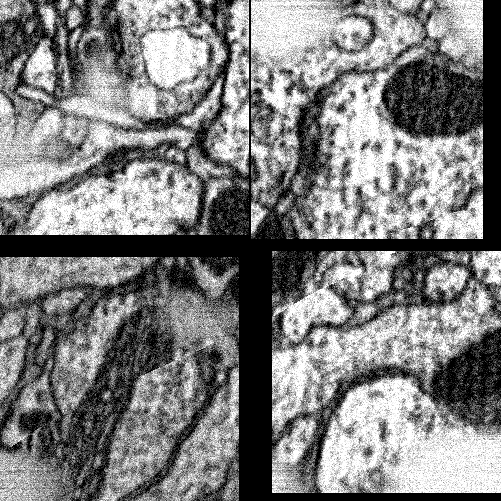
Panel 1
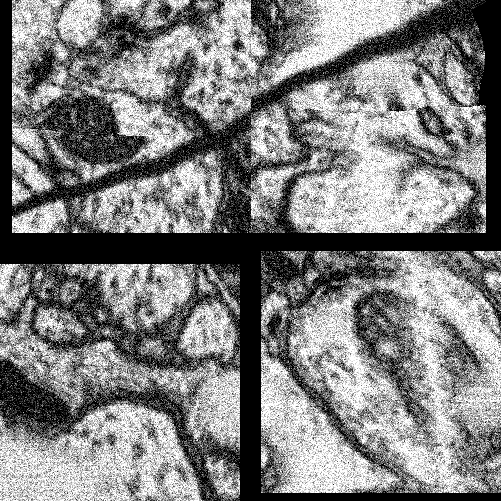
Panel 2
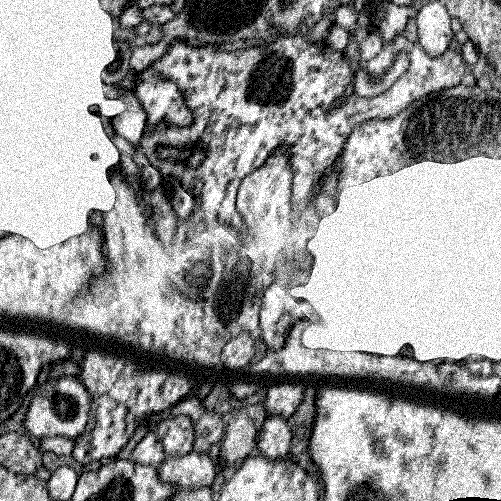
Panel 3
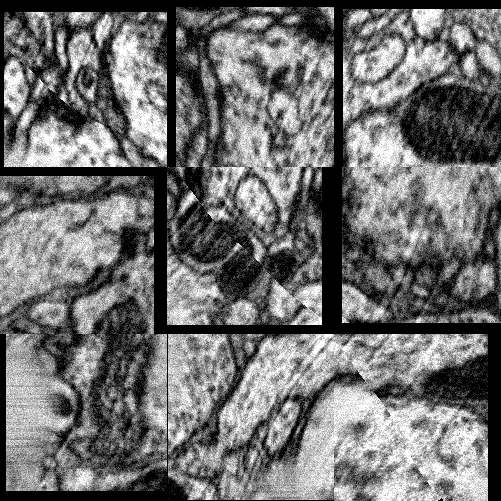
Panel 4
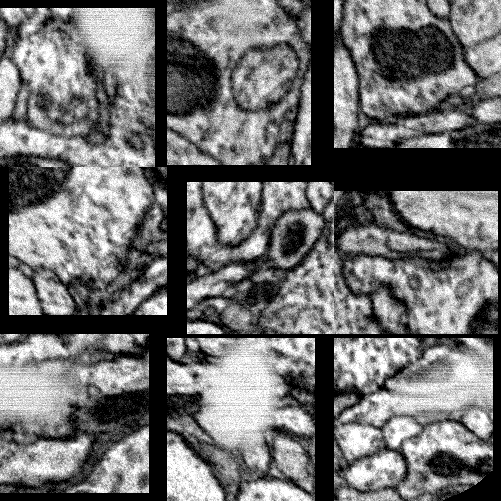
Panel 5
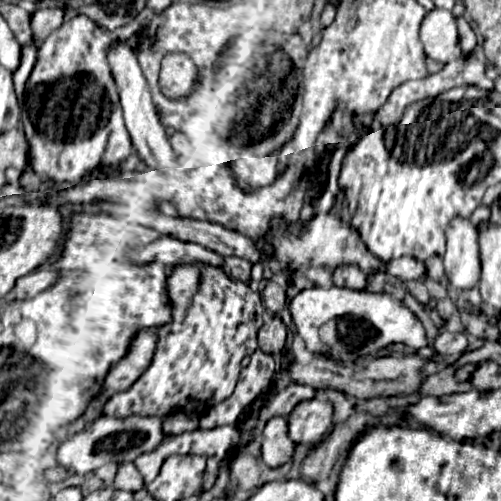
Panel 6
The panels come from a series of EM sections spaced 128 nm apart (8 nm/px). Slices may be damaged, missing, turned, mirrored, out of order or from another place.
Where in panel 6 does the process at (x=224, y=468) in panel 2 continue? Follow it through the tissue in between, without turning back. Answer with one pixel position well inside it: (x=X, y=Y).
(x=305, y=425)

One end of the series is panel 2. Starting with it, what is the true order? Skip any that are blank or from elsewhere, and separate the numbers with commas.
2, 1, 4, 3, 5, 6

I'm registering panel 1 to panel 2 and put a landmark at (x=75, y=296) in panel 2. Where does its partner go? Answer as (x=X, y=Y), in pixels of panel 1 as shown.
(x=423, y=270)

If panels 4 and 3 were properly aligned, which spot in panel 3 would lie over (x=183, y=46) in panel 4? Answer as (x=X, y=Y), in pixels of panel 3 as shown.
(x=211, y=63)

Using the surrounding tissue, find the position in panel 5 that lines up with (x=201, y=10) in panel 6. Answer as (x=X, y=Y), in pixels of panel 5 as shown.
(x=211, y=3)

